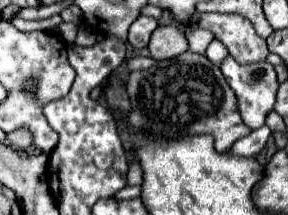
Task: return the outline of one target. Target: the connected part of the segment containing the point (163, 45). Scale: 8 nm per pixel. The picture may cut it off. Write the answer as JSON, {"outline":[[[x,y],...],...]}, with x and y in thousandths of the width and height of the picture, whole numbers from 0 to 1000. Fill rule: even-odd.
{"outline":[[[552,121],[517,195],[517,242],[538,279],[608,270],[649,242],[649,177],[615,121]]]}

